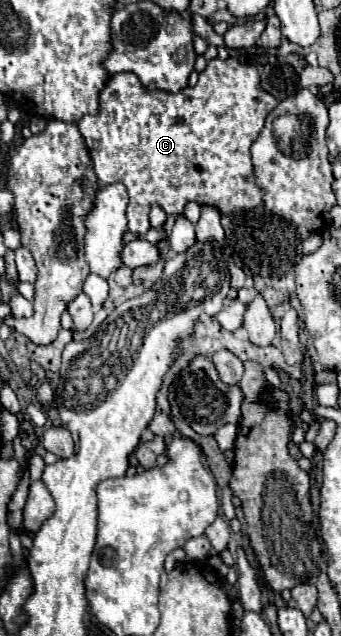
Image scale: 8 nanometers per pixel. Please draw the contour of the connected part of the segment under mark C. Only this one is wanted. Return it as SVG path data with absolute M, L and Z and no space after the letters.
M237 58L209 60L207 68L199 74L199 82L177 94L151 90L133 72L121 72L111 76L99 100L99 112L79 120L79 132L87 142L99 182L121 182L127 188L129 232L145 234L151 228L149 210L153 206L163 208L167 214L181 216L187 202L197 202L199 206L219 210L223 216L233 216L241 210L255 210L261 204L263 190L255 186L249 150L259 138L267 114L279 100L261 90L261 74L255 66L245 66Z

